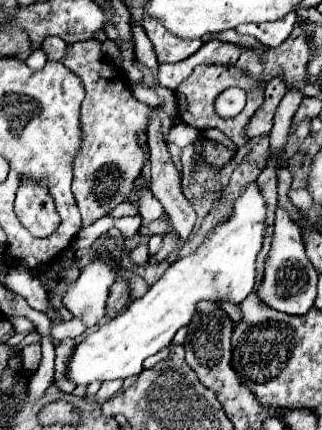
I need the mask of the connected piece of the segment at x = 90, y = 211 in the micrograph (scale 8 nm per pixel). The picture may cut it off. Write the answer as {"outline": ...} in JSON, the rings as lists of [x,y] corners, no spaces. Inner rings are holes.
{"outline":[[[47,38],[43,44],[47,60],[63,62],[71,72],[75,72],[85,86],[85,100],[81,104],[81,130],[83,142],[73,162],[73,194],[83,216],[83,226],[107,216],[123,198],[131,192],[133,180],[141,174],[145,162],[145,150],[137,144],[137,132],[147,128],[147,118],[151,114],[149,106],[135,100],[123,80],[123,70],[107,62],[101,56],[101,42],[79,42],[73,44],[71,54],[65,56],[65,42],[61,38]]]}

